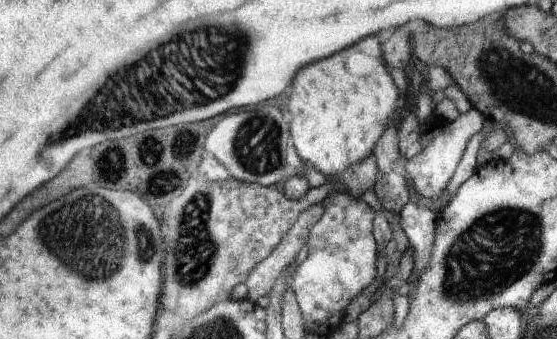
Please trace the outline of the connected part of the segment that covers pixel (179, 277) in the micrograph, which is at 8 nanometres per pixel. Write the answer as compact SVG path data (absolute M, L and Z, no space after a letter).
M235 179L221 183L191 181L187 191L167 205L161 225L161 231L165 231L165 291L161 291L163 307L185 319L195 319L209 307L232 299L233 287L246 283L257 265L280 245L301 213L321 203L334 190L334 184L327 181L317 188L307 189L300 199L291 201L281 188L265 187L258 183L241 183Z

